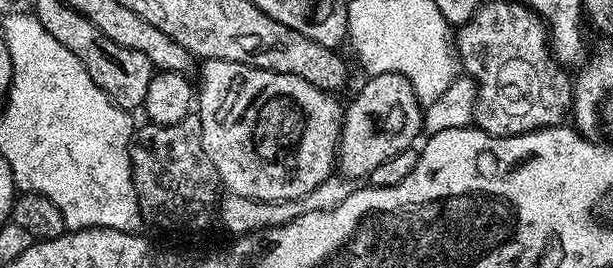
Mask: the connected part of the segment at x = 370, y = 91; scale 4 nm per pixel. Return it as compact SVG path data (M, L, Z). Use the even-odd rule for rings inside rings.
M373 74L366 79L368 82L355 94L351 103L346 103L343 111L343 131L339 137L339 152L337 155L338 173L347 178L366 179L377 168L377 164L385 164L393 156L412 149L416 144L415 137L423 130L424 107L419 101L417 92L409 80L400 74Z

